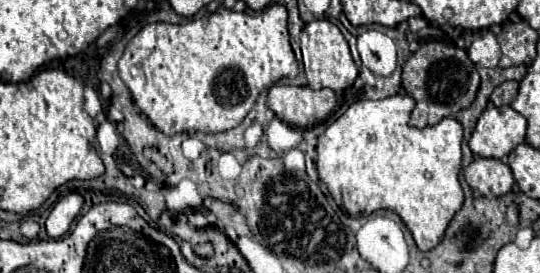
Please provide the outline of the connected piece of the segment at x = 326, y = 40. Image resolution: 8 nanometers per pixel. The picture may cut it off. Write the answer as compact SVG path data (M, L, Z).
M313 20L303 28L300 36L300 48L302 52L302 62L304 74L309 80L309 88L321 90L321 88L331 88L336 93L342 93L347 86L355 82L359 70L351 58L349 44L343 38L341 30L329 22L329 20Z

